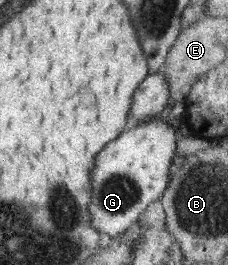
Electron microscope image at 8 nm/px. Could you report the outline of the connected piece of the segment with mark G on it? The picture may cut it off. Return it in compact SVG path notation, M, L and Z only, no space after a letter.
M164 113L153 117L138 125L128 126L121 132L117 139L110 141L105 148L97 154L94 171L91 171L91 199L88 203L89 214L91 214L91 226L99 233L107 233L111 237L119 233L125 233L137 224L139 217L154 202L159 200L167 185L169 184L168 173L173 164L177 151L175 128L165 122Z

